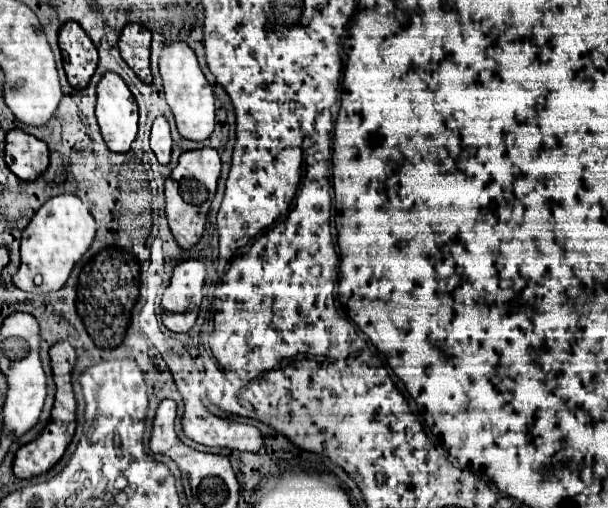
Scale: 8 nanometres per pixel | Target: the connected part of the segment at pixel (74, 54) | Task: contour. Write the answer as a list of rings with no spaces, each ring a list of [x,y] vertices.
[[[68,21],[58,31],[58,45],[62,51],[68,83],[74,89],[84,89],[98,63],[98,51],[94,43],[78,23]]]

